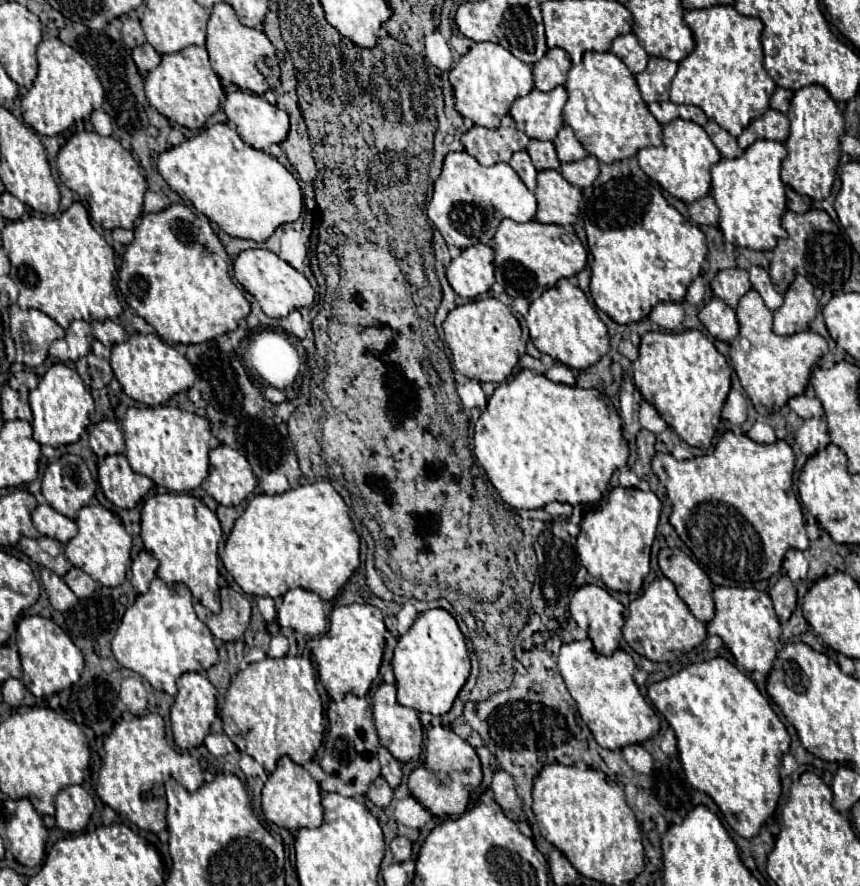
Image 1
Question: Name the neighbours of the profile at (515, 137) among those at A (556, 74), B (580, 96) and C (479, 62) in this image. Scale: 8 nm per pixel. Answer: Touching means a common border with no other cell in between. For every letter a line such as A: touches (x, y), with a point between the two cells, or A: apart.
A: apart
B: apart
C: touches (492, 128)

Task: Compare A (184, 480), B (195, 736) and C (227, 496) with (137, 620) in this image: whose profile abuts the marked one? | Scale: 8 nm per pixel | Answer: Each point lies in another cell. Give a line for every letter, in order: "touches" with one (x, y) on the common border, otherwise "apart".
A: apart
B: touches (182, 674)
C: apart

